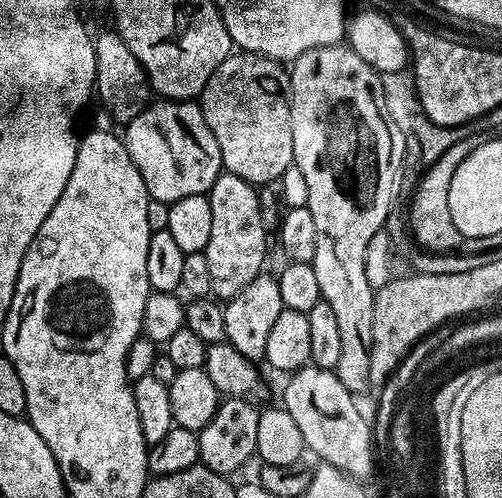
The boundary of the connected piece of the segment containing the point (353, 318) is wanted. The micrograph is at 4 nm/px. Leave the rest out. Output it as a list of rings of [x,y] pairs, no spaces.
[[[338,43],[336,45],[328,45],[327,47],[315,47],[311,51],[303,51],[303,55],[299,55],[291,62],[291,68],[288,70],[289,74],[289,114],[291,115],[291,143],[293,144],[293,165],[299,171],[303,171],[303,180],[307,182],[307,205],[311,211],[312,217],[315,219],[315,259],[311,262],[313,270],[315,271],[315,280],[319,282],[319,291],[321,292],[321,299],[328,303],[331,307],[331,311],[335,311],[335,320],[339,322],[339,336],[340,336],[340,354],[339,354],[339,363],[336,367],[337,377],[342,381],[343,386],[347,387],[350,392],[354,395],[360,395],[364,389],[368,390],[370,388],[369,376],[371,375],[371,359],[369,358],[369,344],[371,343],[371,319],[373,318],[373,295],[375,290],[371,287],[371,283],[367,283],[367,267],[365,266],[365,260],[367,259],[367,243],[371,243],[371,235],[382,232],[385,227],[385,220],[387,219],[388,212],[391,211],[393,206],[395,206],[395,194],[397,191],[398,177],[400,175],[400,164],[403,163],[403,155],[405,151],[405,137],[402,131],[399,131],[399,128],[395,127],[395,123],[389,121],[386,118],[385,113],[385,103],[384,95],[381,93],[383,91],[383,83],[381,82],[382,74],[378,73],[377,70],[371,68],[371,66],[366,63],[363,59],[359,59],[359,55],[355,55],[355,51],[349,48],[348,44]]]

